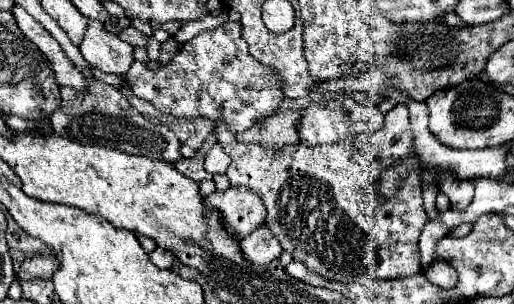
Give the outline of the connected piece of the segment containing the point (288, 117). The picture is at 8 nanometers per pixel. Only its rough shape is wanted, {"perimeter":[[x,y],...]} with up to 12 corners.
{"perimeter":[[299,112],[259,118],[255,126],[237,134],[243,142],[267,148],[297,144]]}

